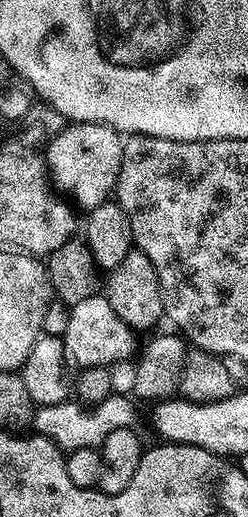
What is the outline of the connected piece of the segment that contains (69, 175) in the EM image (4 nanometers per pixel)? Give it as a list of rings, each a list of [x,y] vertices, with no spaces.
[[[69,123],[63,131],[59,131],[59,135],[55,135],[55,139],[49,141],[43,153],[43,161],[47,166],[48,180],[54,186],[57,184],[78,210],[81,208],[82,211],[88,211],[110,200],[111,194],[117,188],[119,167],[123,163],[123,137],[117,130],[99,123]]]

